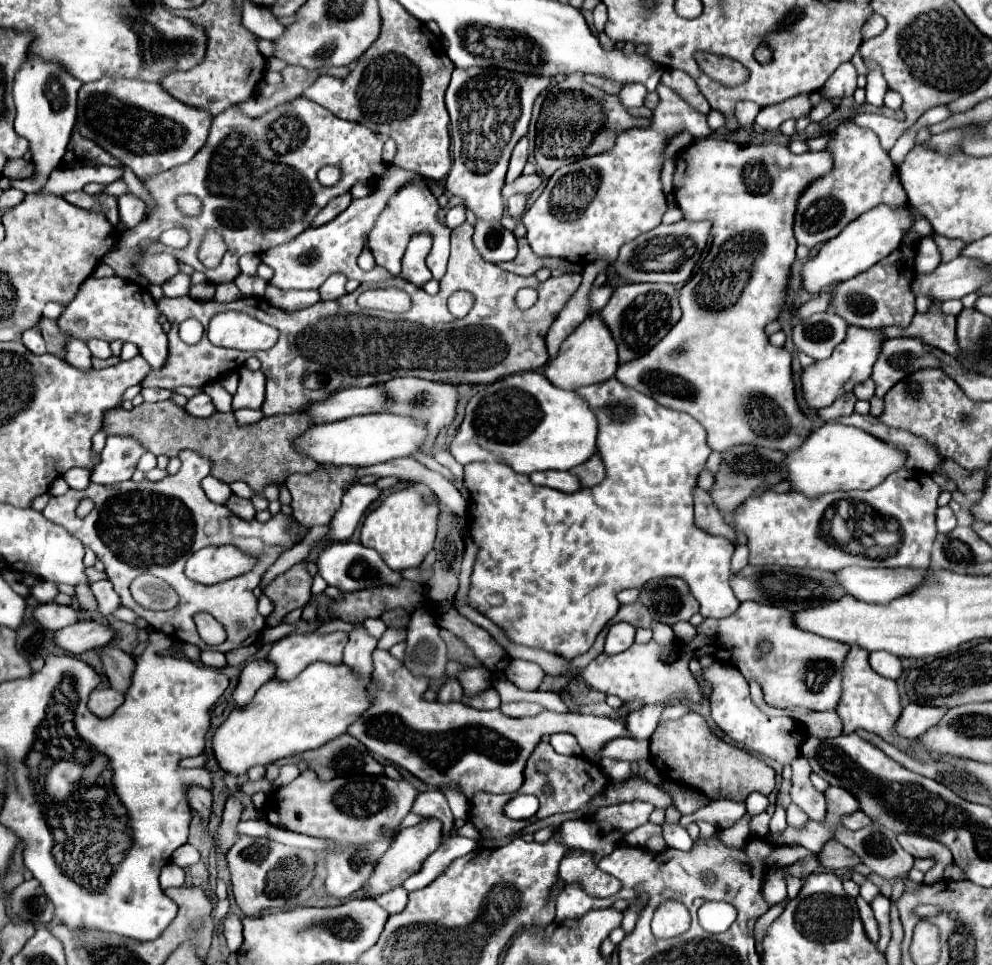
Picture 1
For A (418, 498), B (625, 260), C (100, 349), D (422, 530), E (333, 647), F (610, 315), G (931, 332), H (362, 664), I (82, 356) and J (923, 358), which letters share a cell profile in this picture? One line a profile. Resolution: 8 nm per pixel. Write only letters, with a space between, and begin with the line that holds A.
A D
B
C
E
F
G
H
I
J

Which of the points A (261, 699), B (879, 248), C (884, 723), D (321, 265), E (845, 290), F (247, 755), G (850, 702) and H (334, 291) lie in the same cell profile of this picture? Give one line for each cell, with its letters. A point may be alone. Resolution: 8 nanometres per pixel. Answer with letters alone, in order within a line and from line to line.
A F
B
C G
D
E
H

